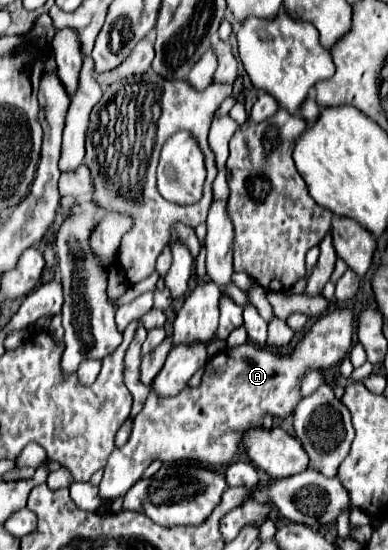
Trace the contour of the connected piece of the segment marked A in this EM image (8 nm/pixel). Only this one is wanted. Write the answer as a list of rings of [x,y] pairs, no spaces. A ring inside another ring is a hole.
[[[335,309],[335,311],[329,311],[327,315],[323,315],[321,319],[317,319],[317,321],[311,325],[311,329],[305,333],[305,337],[301,339],[301,343],[299,343],[297,349],[293,351],[293,355],[277,355],[277,353],[273,353],[273,351],[263,351],[261,347],[257,347],[257,345],[253,345],[253,343],[245,343],[245,345],[241,345],[241,347],[225,349],[225,351],[221,351],[219,355],[215,355],[215,357],[207,363],[207,371],[205,371],[203,381],[201,381],[201,385],[199,385],[197,389],[185,387],[185,389],[183,389],[175,399],[171,399],[171,397],[157,397],[157,393],[151,391],[149,397],[147,397],[147,401],[145,401],[145,405],[143,405],[143,409],[141,409],[141,413],[133,419],[133,433],[131,433],[129,441],[127,441],[121,449],[115,449],[115,451],[111,453],[109,463],[107,463],[107,467],[105,467],[105,475],[103,475],[101,483],[99,483],[99,495],[101,495],[105,501],[113,501],[115,497],[123,495],[127,489],[131,489],[131,487],[141,479],[141,473],[143,473],[143,471],[145,471],[145,469],[147,469],[155,459],[159,459],[159,461],[163,461],[163,463],[175,463],[175,461],[199,461],[201,465],[209,465],[209,467],[219,467],[219,465],[223,465],[223,463],[229,463],[229,461],[235,457],[237,449],[239,449],[239,443],[241,443],[241,435],[243,435],[243,431],[245,431],[247,427],[261,425],[265,413],[271,413],[271,415],[277,415],[277,417],[287,417],[287,415],[291,415],[293,409],[295,409],[295,405],[299,403],[299,397],[297,397],[297,379],[299,379],[299,375],[305,373],[305,371],[311,371],[311,369],[327,369],[327,367],[339,363],[339,361],[347,355],[347,351],[349,351],[349,347],[351,347],[351,335],[353,335],[353,315],[351,315],[351,311],[349,311],[349,309]],[[181,405],[187,405],[187,407],[185,407],[185,413],[177,413],[177,407],[181,407]]]

